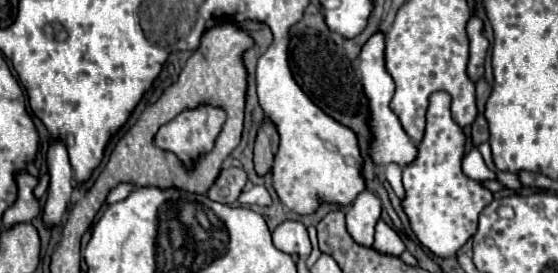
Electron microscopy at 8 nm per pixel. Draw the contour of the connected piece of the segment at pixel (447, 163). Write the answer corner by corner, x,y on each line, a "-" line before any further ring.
435,91
429,95
425,135
417,143
417,157
403,167
405,197
401,207
409,217
415,237
437,257
453,257
477,231
477,217
493,201
493,193
481,181
469,179
461,169
467,135
451,117
451,95

